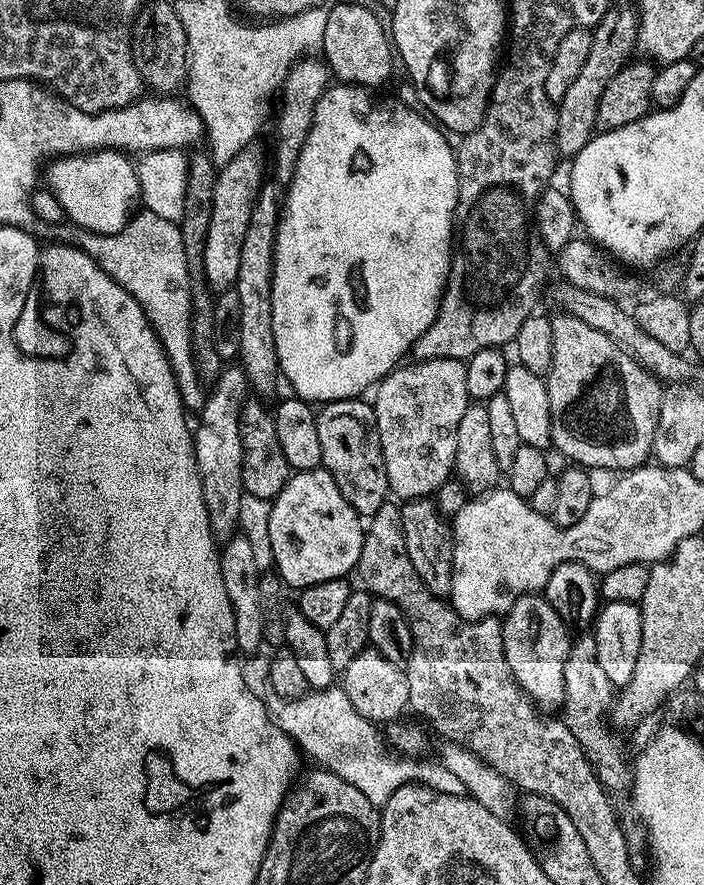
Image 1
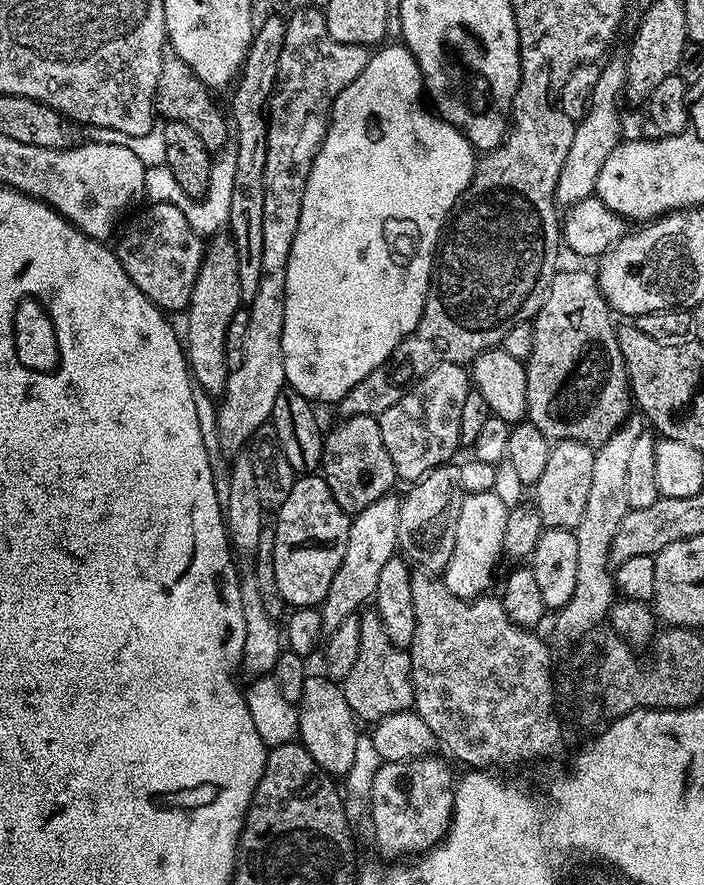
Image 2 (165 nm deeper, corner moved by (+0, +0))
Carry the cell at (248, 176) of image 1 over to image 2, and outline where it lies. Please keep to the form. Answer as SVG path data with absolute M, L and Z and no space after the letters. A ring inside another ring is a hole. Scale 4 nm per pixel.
M217 234L204 245L204 257L198 270L198 278L194 282L192 297L186 309L188 321L188 335L186 337L186 355L190 375L195 387L199 391L206 392L212 398L219 397L224 391L228 381L229 370L226 366L226 326L230 326L230 318L242 306L240 287L238 286L238 252L234 250L234 242L231 235Z

